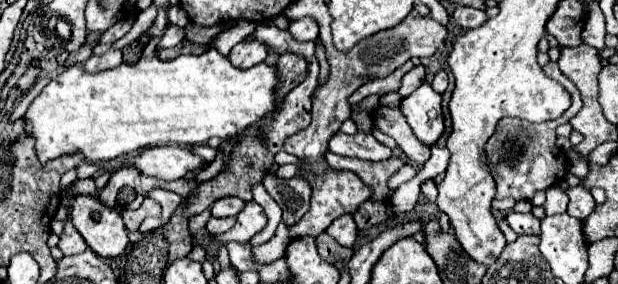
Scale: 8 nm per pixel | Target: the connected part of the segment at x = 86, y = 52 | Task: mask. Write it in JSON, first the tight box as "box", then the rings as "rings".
{"box":[68,40,98,62],"rings":[[[96,40],[94,44],[88,44],[88,46],[84,44],[84,46],[80,46],[76,52],[70,54],[68,60],[70,60],[70,62],[86,62],[86,60],[92,56],[92,48],[94,48],[96,44],[98,44],[98,40]]]}

